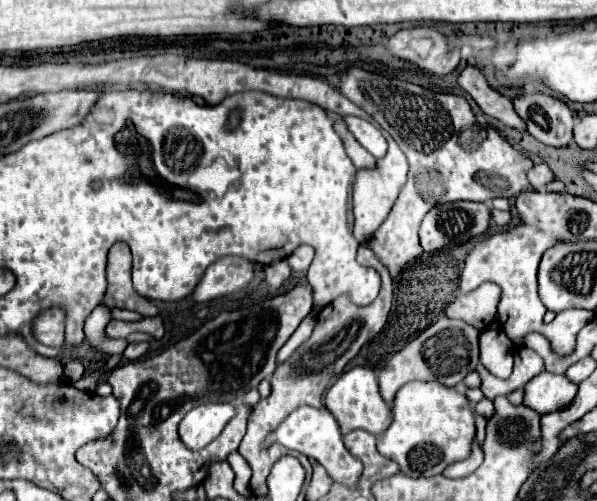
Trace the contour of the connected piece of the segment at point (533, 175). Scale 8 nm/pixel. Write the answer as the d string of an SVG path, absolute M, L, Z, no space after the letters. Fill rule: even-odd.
M544 162L536 164L536 166L528 172L528 182L532 184L534 190L544 190L546 184L552 182L552 180L554 180L554 174L552 174L552 170L550 170Z

